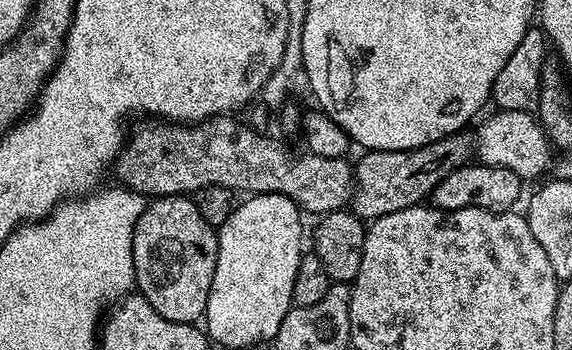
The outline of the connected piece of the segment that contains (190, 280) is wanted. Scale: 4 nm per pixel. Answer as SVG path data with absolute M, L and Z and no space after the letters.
M178 194L153 197L134 228L135 289L166 320L199 323L210 297L218 252L217 231L202 220L202 212L198 212L191 197Z

